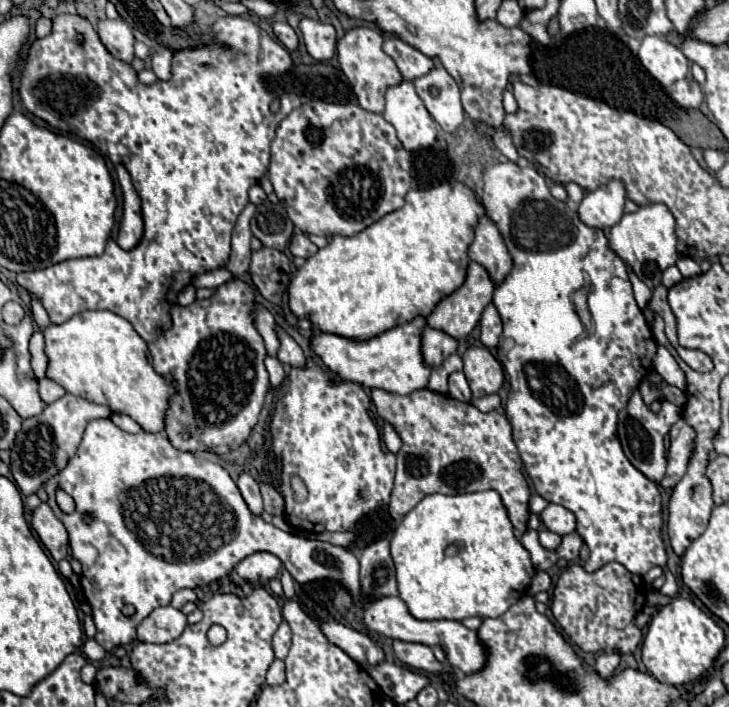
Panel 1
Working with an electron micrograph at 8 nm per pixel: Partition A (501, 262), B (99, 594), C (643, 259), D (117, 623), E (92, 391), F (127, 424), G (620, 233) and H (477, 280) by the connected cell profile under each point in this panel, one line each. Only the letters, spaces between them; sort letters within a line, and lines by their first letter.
A
B D
C G
E
F
H

